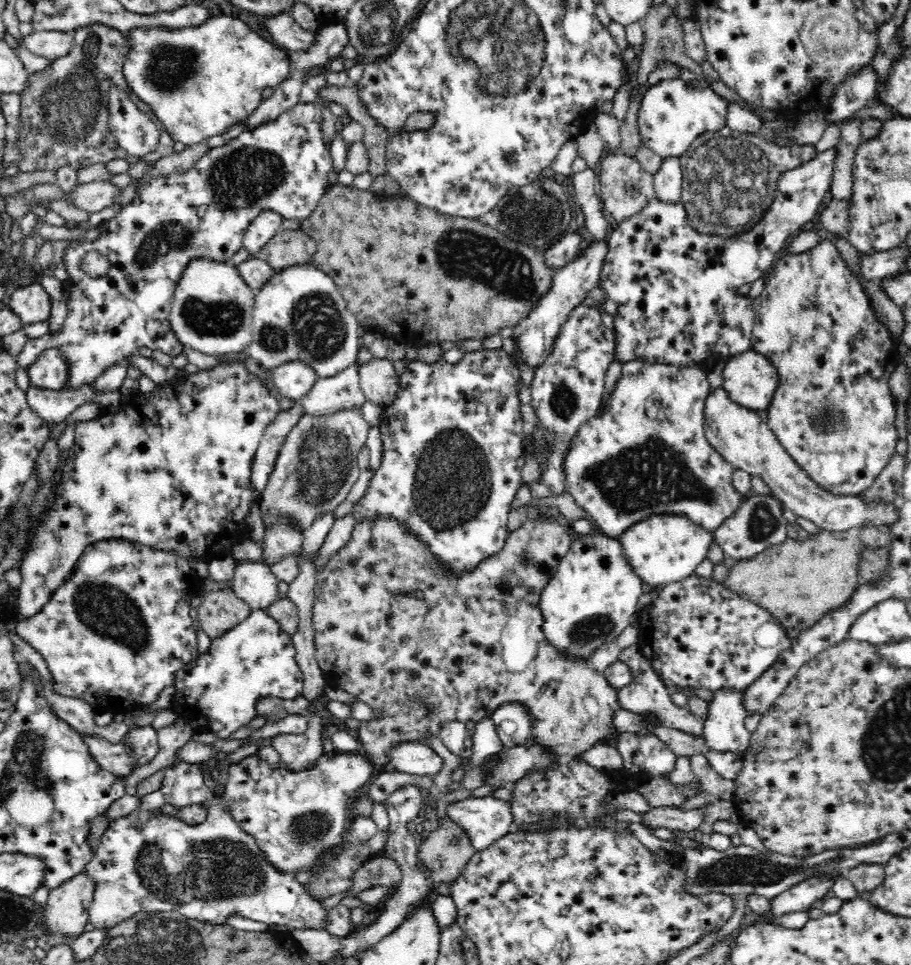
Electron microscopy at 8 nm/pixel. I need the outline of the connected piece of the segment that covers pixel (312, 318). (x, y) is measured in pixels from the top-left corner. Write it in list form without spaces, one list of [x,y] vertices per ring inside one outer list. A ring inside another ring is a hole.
[[[305,263],[302,265],[289,266],[284,270],[276,272],[268,284],[262,286],[261,289],[256,290],[256,304],[254,304],[254,310],[252,314],[253,318],[253,330],[252,330],[252,341],[248,346],[248,352],[254,359],[258,359],[262,365],[270,368],[271,370],[275,369],[277,366],[282,366],[290,361],[302,361],[304,364],[307,364],[314,372],[316,376],[320,378],[328,378],[341,373],[342,370],[350,368],[357,364],[358,360],[358,351],[360,350],[362,328],[360,321],[356,318],[356,315],[352,311],[348,310],[347,302],[341,295],[340,289],[336,286],[336,283],[328,274],[318,270],[313,263]]]

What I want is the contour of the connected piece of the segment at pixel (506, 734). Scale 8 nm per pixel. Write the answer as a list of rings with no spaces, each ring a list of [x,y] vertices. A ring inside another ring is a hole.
[[[517,702],[504,704],[492,714],[491,719],[494,721],[496,730],[498,730],[500,741],[504,743],[506,748],[530,744],[532,722],[521,704],[517,704]]]

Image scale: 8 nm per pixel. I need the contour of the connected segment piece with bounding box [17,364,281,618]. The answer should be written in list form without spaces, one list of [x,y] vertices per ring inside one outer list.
[[[241,364],[217,365],[212,369],[198,370],[189,374],[185,381],[177,378],[168,384],[157,384],[147,395],[140,391],[136,396],[126,397],[120,406],[111,414],[105,412],[88,421],[76,423],[74,430],[74,445],[69,456],[64,459],[60,484],[54,489],[53,501],[50,510],[40,515],[40,524],[33,530],[20,562],[22,585],[17,591],[19,594],[19,610],[24,618],[33,615],[50,600],[50,597],[64,582],[70,578],[72,570],[76,568],[82,556],[89,552],[89,547],[106,540],[126,540],[138,545],[147,546],[157,552],[175,552],[183,560],[194,562],[200,560],[210,564],[216,559],[225,559],[231,556],[232,548],[244,540],[248,540],[248,518],[252,514],[252,506],[259,501],[259,493],[254,489],[251,480],[254,458],[256,457],[259,442],[262,440],[266,427],[278,416],[281,411],[279,401],[255,376],[252,376]]]

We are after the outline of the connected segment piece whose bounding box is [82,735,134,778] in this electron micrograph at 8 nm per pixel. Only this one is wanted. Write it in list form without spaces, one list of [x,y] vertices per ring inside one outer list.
[[[85,735],[82,737],[88,743],[90,753],[103,770],[110,772],[116,778],[126,778],[134,770],[134,762],[132,762],[132,757],[128,755],[123,742],[110,744],[101,738]]]

